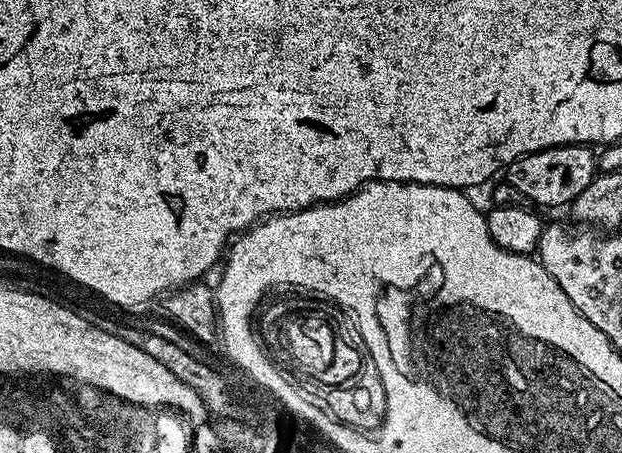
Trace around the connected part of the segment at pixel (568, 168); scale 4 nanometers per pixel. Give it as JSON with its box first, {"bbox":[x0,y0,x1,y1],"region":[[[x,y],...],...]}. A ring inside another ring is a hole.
{"bbox":[507,144,599,208],"region":[[[554,144],[551,148],[544,148],[538,152],[532,152],[526,156],[520,156],[520,158],[515,161],[515,163],[508,169],[507,176],[515,187],[519,188],[520,193],[525,194],[529,199],[530,205],[538,206],[537,204],[542,204],[545,208],[561,208],[564,206],[572,205],[575,198],[579,198],[579,194],[583,194],[583,190],[587,190],[587,186],[591,186],[594,176],[598,175],[599,172],[599,160],[595,155],[594,149],[587,144]]]}

